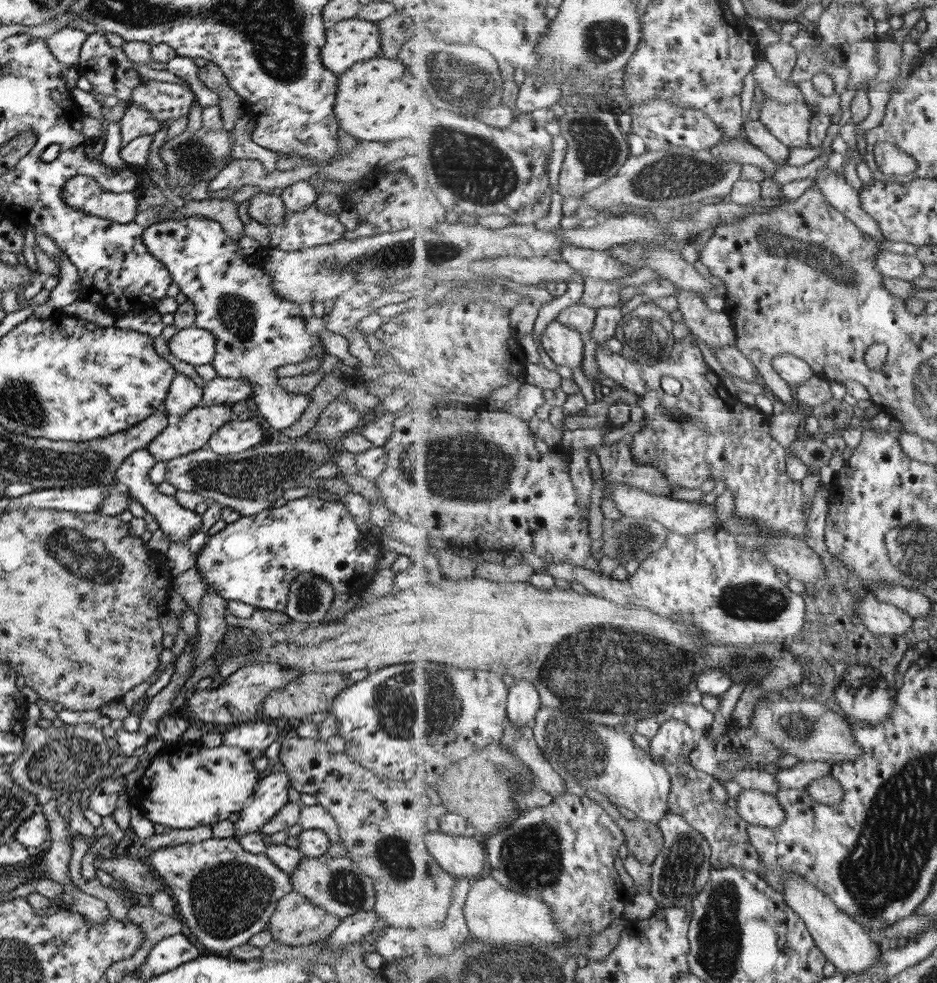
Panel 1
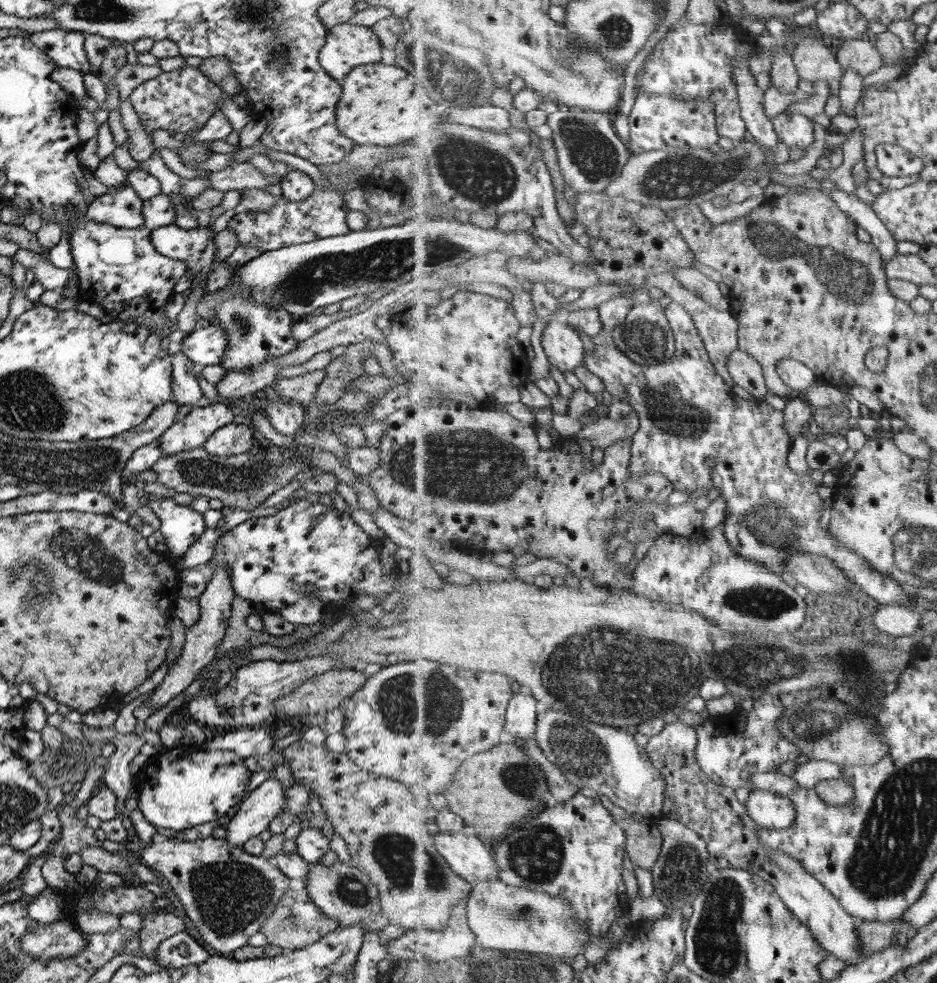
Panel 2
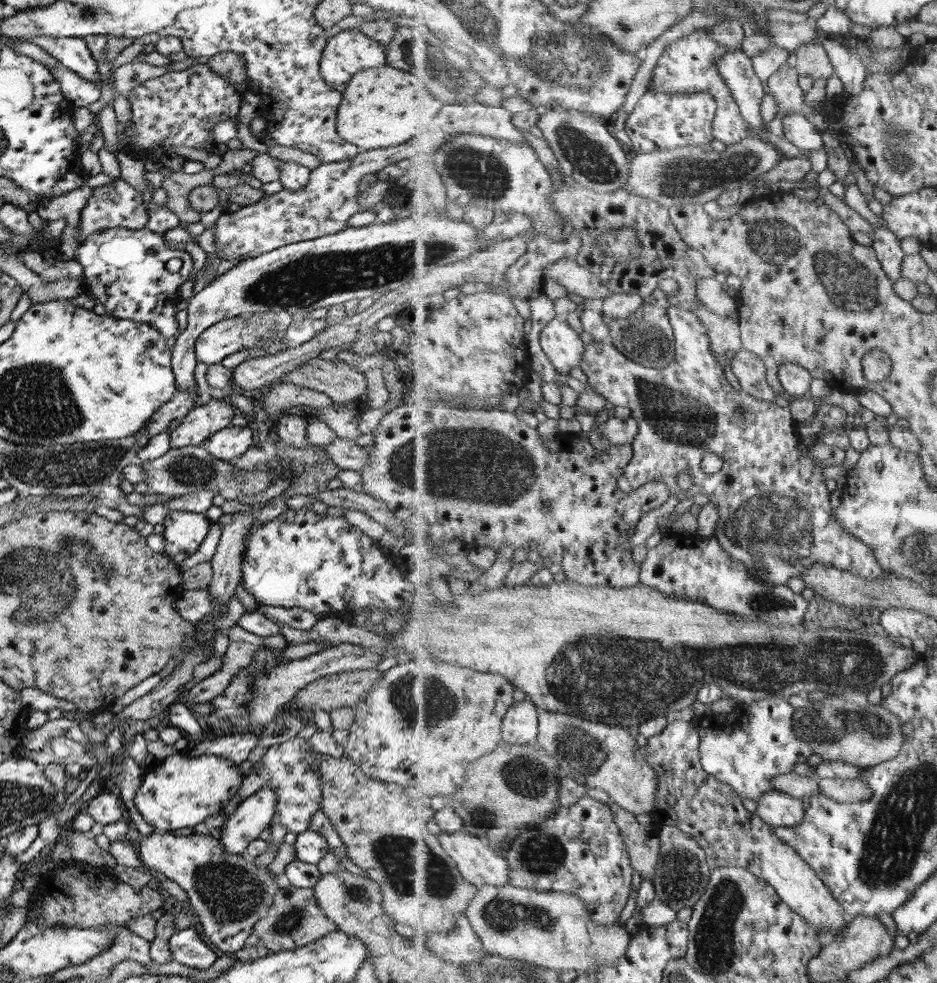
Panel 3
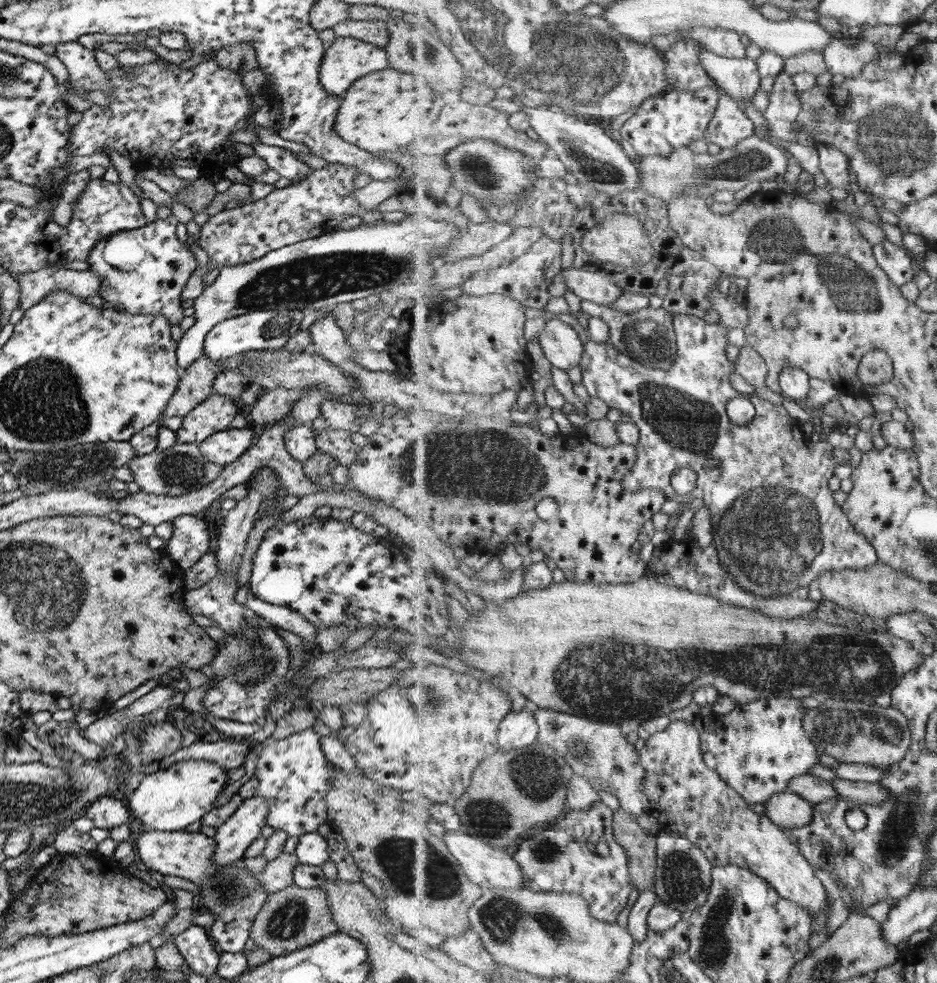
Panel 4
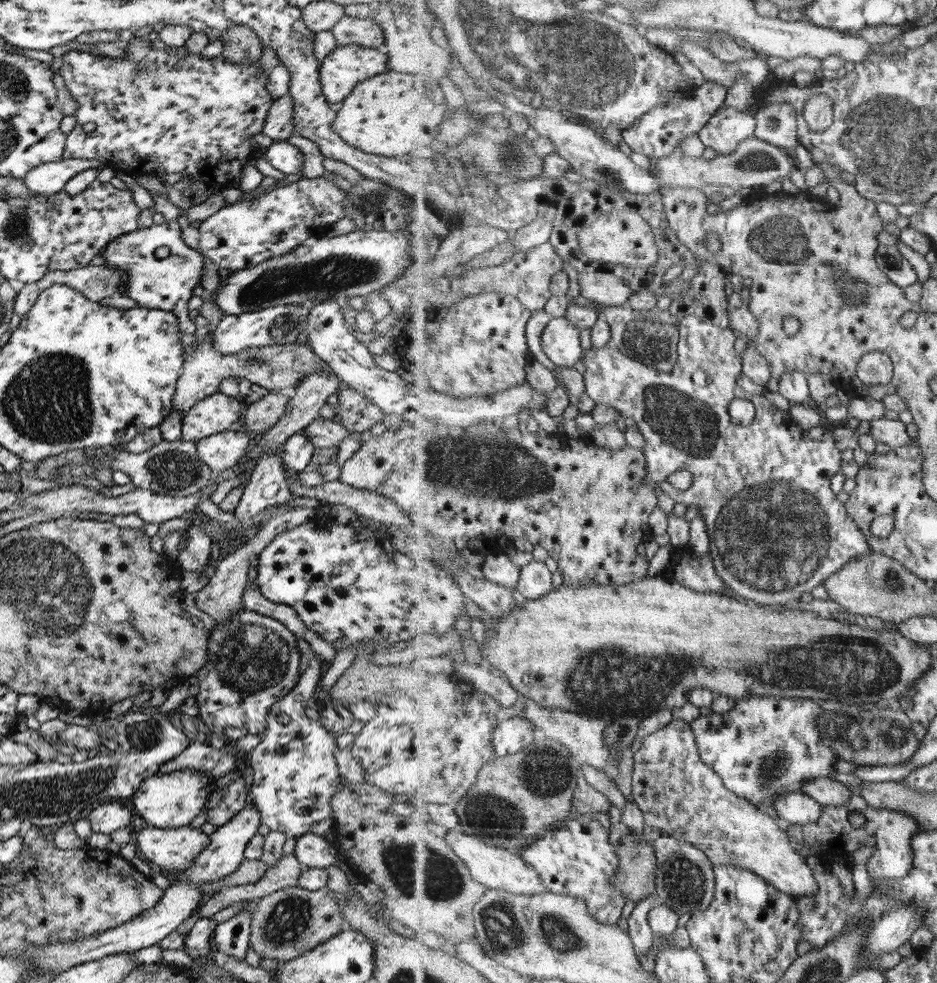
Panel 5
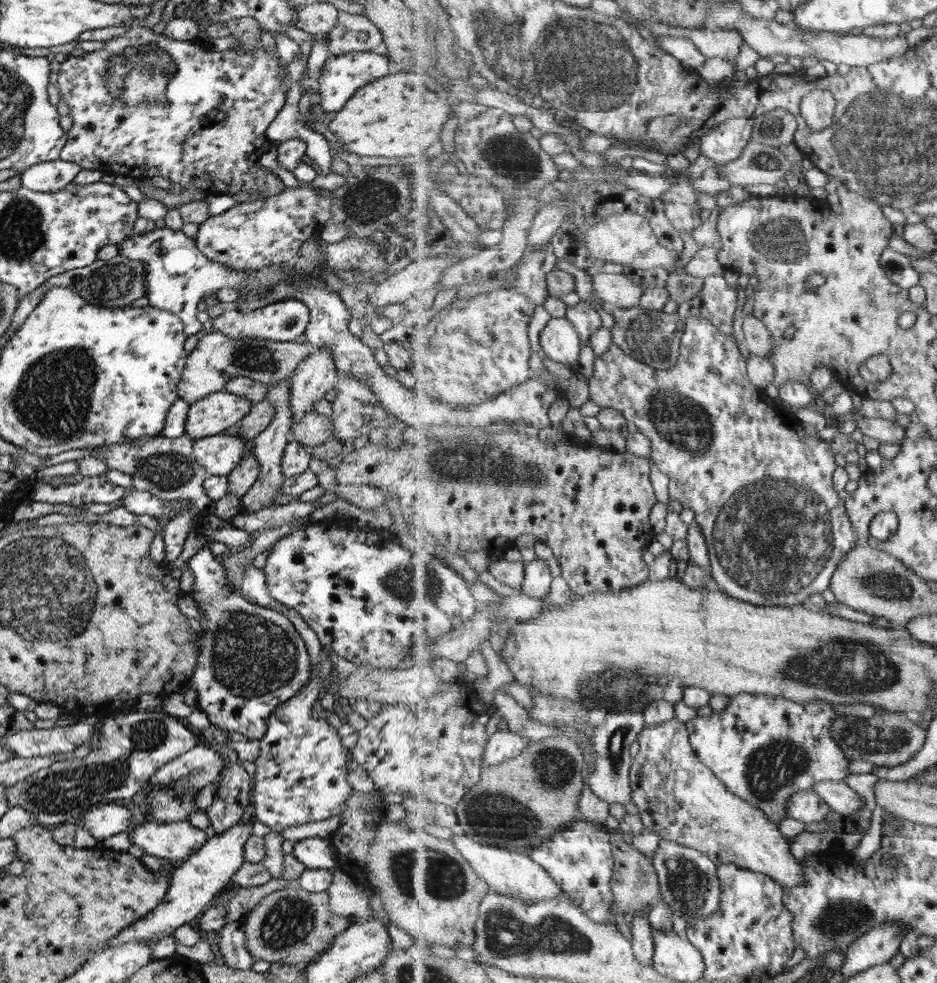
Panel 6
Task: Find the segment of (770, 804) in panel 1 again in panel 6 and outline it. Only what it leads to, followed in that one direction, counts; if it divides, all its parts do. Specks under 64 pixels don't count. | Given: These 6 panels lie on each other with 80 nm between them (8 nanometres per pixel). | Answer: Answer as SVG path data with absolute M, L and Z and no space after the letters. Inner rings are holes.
M799 791L786 804L788 816L803 823L818 823L830 814L830 804L815 791Z

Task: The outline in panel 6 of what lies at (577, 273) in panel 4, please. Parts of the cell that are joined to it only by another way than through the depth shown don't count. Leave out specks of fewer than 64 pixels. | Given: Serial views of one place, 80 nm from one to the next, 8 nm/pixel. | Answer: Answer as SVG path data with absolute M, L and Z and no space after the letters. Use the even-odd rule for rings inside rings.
M603 273L593 276L593 293L606 304L625 310L639 306L643 288L635 286L631 276Z

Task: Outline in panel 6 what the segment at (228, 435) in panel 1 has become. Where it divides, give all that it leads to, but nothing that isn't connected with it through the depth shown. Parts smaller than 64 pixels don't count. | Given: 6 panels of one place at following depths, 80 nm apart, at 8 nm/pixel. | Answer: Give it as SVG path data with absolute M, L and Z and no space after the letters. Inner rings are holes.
M220 433L207 436L193 440L191 456L207 476L227 476L246 454L244 442L238 435L226 436Z

